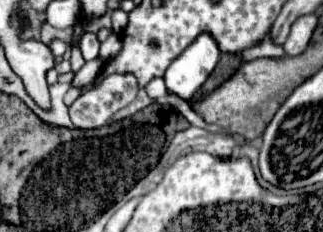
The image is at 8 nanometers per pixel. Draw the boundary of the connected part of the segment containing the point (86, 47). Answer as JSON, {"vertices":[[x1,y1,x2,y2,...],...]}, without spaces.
{"vertices":[[85,32,81,42,79,42,79,48,81,48,81,54,85,60,93,60,99,56,99,40,97,40,97,34,93,32]]}

